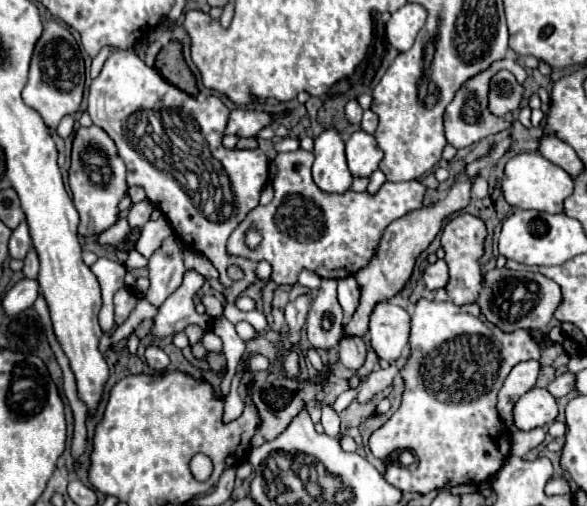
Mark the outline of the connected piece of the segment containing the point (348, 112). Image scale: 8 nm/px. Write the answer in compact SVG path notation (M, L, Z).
M357 100L347 102L347 106L345 106L345 118L347 118L347 122L359 124L359 122L361 122L361 114L363 114L363 110L361 110L361 106L357 104Z

